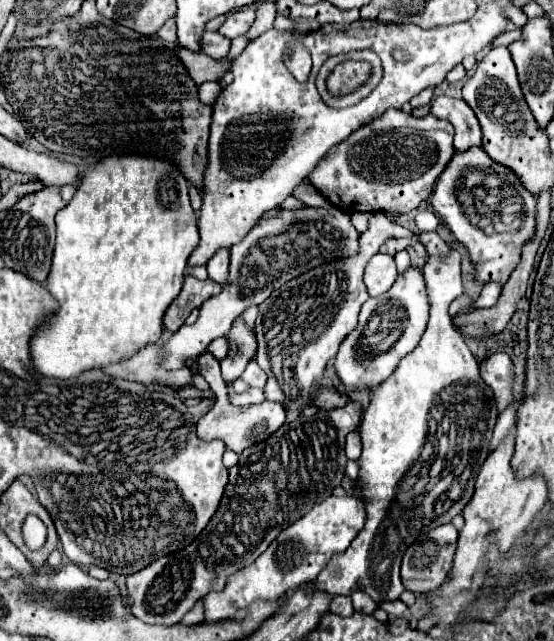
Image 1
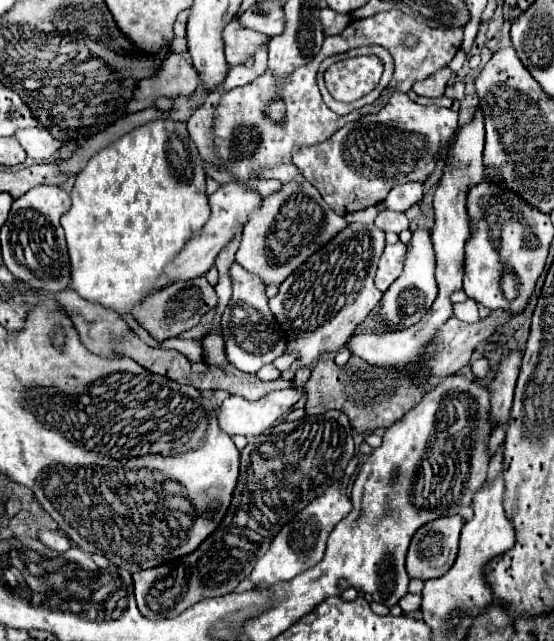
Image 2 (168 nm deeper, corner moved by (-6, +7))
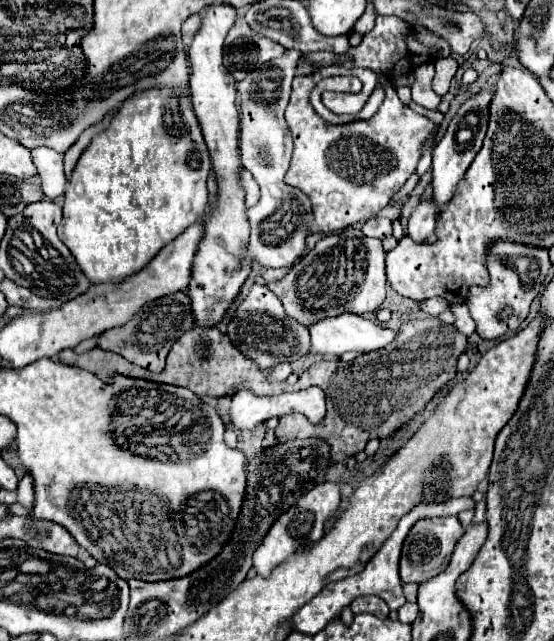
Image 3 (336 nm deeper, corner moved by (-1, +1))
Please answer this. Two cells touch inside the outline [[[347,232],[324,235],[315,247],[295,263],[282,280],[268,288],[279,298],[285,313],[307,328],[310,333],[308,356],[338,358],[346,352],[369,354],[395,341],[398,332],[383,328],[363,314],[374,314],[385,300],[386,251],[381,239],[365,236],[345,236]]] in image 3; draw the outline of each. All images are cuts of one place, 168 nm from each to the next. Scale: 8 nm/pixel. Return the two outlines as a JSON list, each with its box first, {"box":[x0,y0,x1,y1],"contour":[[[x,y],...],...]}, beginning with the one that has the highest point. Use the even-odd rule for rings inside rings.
[{"box":[268,232,386,329],"contour":[[[347,232],[324,235],[315,247],[295,263],[282,280],[268,288],[279,298],[285,313],[300,326],[309,329],[317,322],[340,314],[374,314],[385,300],[386,251],[381,239],[365,236],[345,236]]]},{"box":[308,314,398,358],"contour":[[[340,314],[333,318],[326,318],[321,322],[317,322],[314,326],[309,327],[310,333],[310,347],[308,356],[312,357],[312,354],[321,354],[315,357],[321,358],[338,358],[341,354],[346,352],[355,352],[357,354],[369,354],[374,351],[383,349],[387,345],[391,345],[391,342],[395,341],[398,332],[395,330],[389,330],[389,328],[383,328],[380,323],[373,322],[368,317],[362,317],[357,314]]]}]

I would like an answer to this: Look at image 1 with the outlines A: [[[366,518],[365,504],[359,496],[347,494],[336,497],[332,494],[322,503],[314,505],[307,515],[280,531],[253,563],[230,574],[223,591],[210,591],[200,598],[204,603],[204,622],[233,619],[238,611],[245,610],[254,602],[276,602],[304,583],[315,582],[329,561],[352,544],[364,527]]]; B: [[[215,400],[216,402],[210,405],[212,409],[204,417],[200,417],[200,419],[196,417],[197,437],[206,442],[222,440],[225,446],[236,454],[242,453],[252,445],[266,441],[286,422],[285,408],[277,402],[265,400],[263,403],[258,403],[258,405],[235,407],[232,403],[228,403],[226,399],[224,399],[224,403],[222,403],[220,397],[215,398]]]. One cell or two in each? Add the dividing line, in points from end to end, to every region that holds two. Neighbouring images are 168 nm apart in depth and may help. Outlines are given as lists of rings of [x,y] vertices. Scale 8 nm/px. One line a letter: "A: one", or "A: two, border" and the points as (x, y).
A: one
B: one

